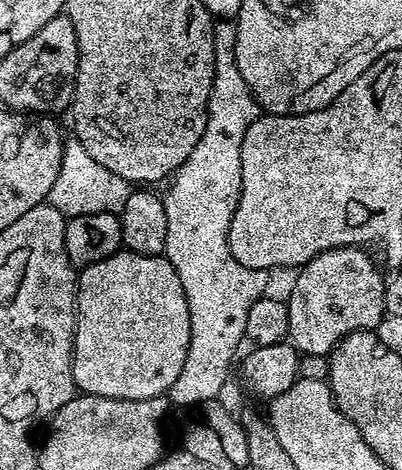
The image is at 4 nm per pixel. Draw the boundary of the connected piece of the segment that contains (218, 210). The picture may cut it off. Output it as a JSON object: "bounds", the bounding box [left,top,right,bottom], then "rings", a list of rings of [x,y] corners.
{"bounds":[162,18,269,408],"rings":[[[220,18],[215,21],[212,37],[214,38],[214,78],[208,103],[208,121],[202,138],[198,138],[198,146],[182,162],[182,166],[172,173],[167,181],[168,189],[162,192],[166,206],[166,246],[162,255],[178,270],[178,278],[182,282],[182,290],[186,290],[186,302],[190,306],[190,346],[186,350],[186,362],[182,362],[182,374],[174,382],[174,386],[166,393],[173,405],[181,404],[188,408],[199,406],[207,400],[215,400],[221,394],[224,383],[228,380],[228,371],[233,371],[236,351],[240,343],[246,340],[246,318],[250,314],[250,306],[258,302],[261,296],[269,291],[269,273],[262,268],[247,268],[230,254],[230,222],[234,222],[234,210],[238,206],[238,198],[242,190],[242,138],[246,138],[246,130],[262,114],[259,102],[254,98],[250,86],[238,71],[234,58],[236,45],[236,25],[231,19]]]}

